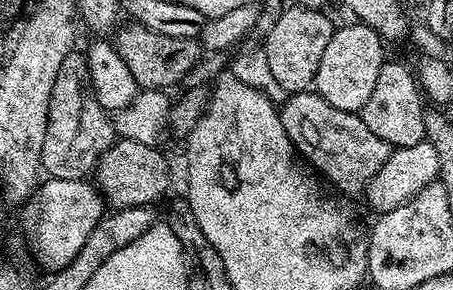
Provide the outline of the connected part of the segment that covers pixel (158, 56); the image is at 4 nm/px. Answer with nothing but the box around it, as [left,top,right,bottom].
[112,21,204,91]

